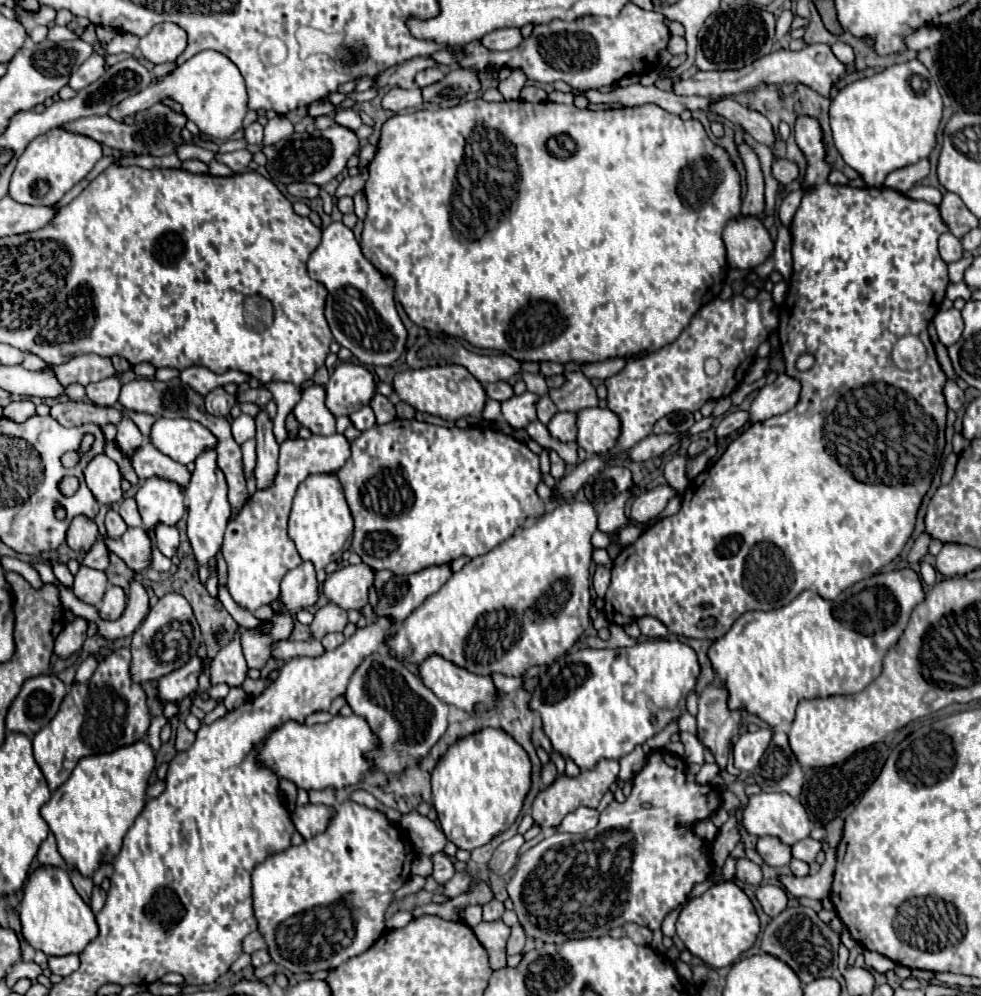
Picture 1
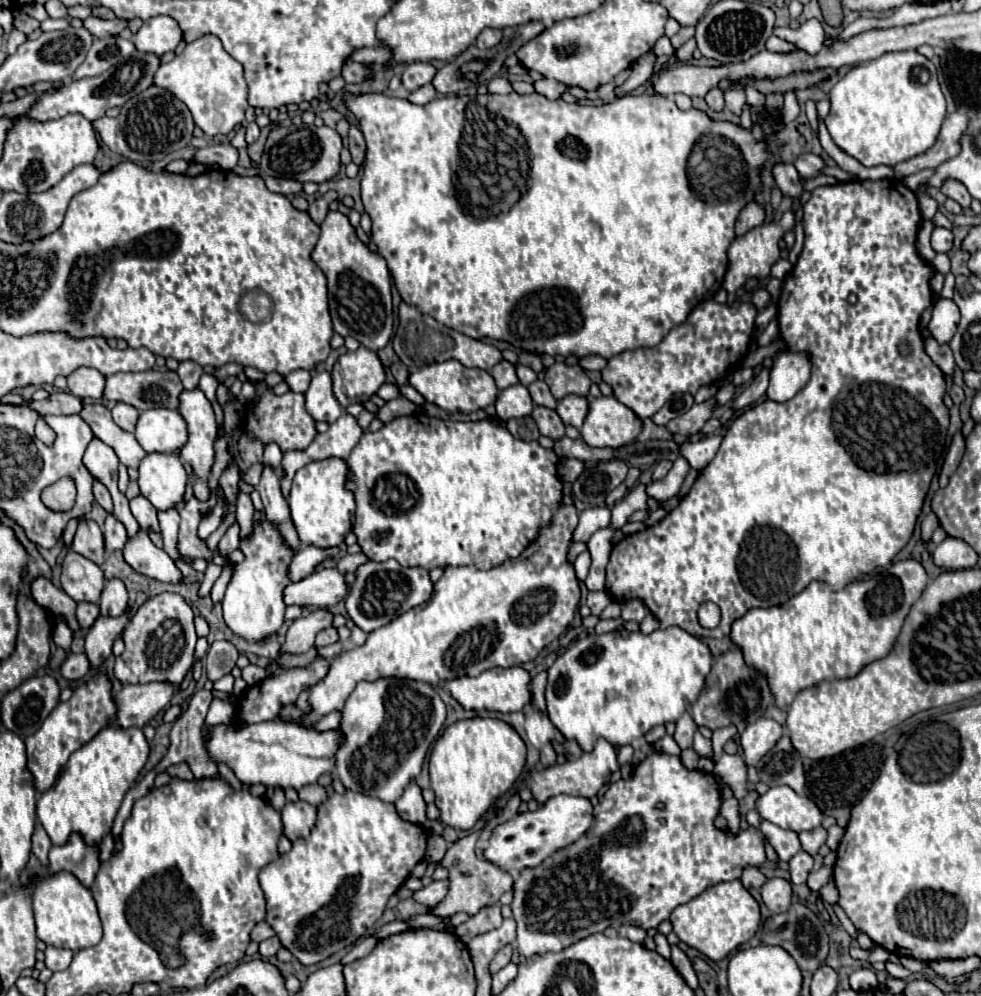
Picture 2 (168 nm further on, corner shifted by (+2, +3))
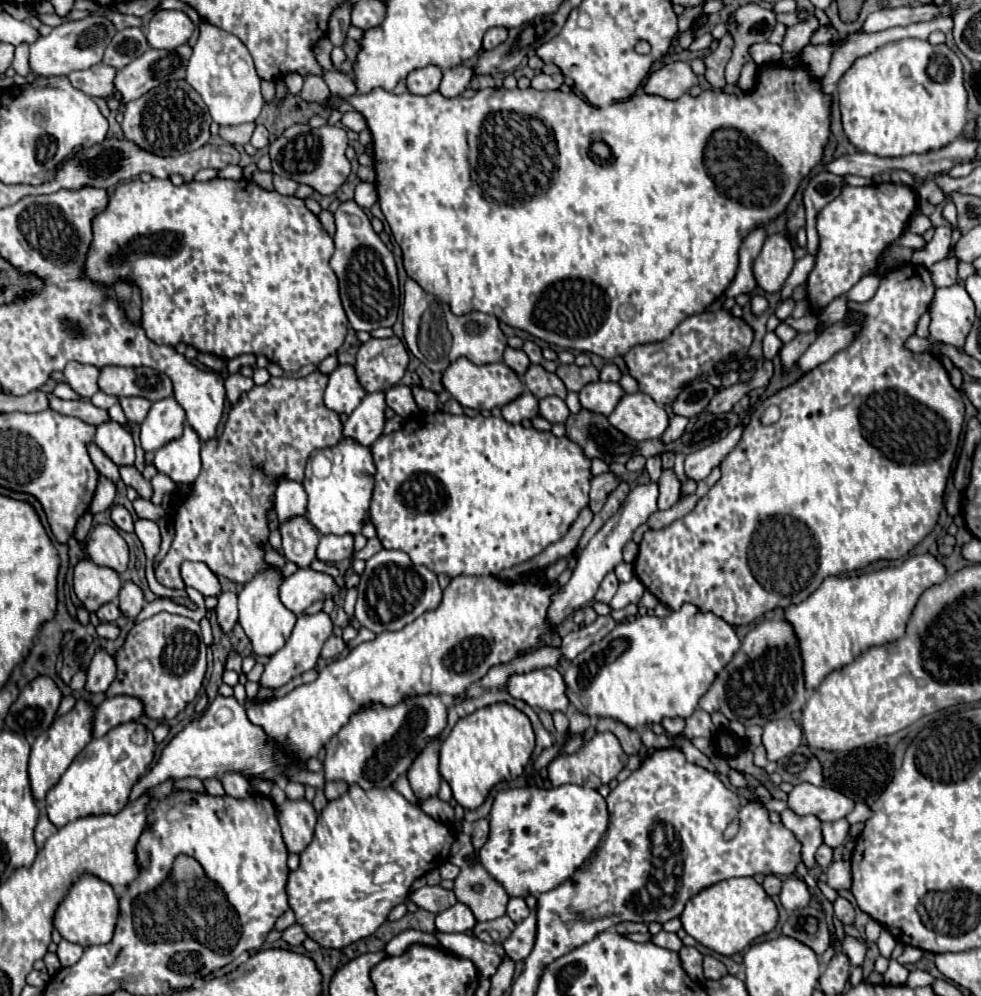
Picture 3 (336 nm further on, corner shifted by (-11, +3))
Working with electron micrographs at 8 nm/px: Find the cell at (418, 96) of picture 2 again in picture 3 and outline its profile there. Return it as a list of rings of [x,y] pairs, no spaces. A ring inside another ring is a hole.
[[[459,65],[459,67],[443,71],[439,93],[445,95],[445,97],[461,95],[467,89],[467,85],[473,79],[473,75],[475,75],[475,69],[473,67],[465,67],[465,65]]]

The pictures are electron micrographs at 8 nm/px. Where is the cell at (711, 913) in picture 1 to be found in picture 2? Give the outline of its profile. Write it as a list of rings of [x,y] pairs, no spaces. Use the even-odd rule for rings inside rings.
[[[728,881],[708,887],[702,895],[690,899],[684,905],[678,905],[670,915],[674,933],[688,947],[698,949],[712,961],[728,957],[734,949],[748,943],[760,927],[760,907],[756,899],[742,887],[740,881]]]

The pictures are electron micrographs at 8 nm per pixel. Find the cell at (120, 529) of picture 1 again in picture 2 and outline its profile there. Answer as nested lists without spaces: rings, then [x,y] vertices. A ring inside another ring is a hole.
[[[94,481],[94,499],[102,505],[104,511],[108,511],[108,513],[114,511],[114,505],[112,505],[112,497],[110,497],[110,493],[108,493],[106,487],[102,487],[102,483],[98,483],[98,481]]]

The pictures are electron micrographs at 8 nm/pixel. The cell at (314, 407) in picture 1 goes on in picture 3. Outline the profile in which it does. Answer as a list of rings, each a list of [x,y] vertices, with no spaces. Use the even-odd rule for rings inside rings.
[[[339,365],[331,375],[325,389],[325,405],[335,413],[351,415],[353,409],[365,397],[365,389],[361,387],[353,365]]]

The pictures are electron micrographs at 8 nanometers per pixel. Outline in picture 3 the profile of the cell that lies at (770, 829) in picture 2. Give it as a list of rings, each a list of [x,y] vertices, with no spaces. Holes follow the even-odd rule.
[[[785,809],[781,813],[781,821],[787,829],[791,829],[797,839],[803,843],[803,863],[809,871],[813,871],[817,867],[815,861],[815,851],[819,849],[819,845],[823,843],[823,835],[821,835],[821,821],[815,815],[795,815],[793,809]]]

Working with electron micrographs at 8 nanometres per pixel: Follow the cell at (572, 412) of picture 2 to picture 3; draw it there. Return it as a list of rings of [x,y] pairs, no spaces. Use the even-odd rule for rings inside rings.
[[[589,383],[579,391],[581,407],[587,407],[589,411],[599,411],[603,415],[611,415],[611,411],[617,407],[617,403],[623,397],[623,389],[619,383]]]

